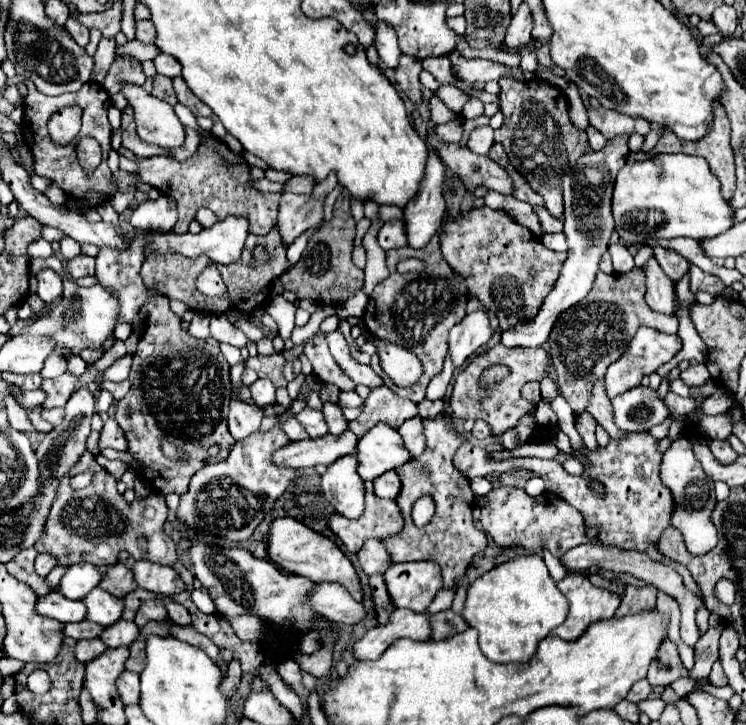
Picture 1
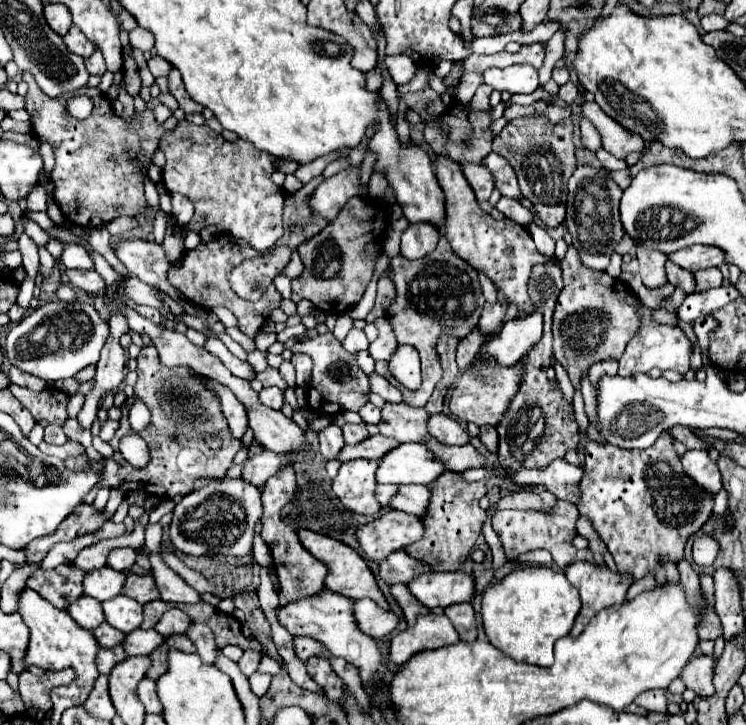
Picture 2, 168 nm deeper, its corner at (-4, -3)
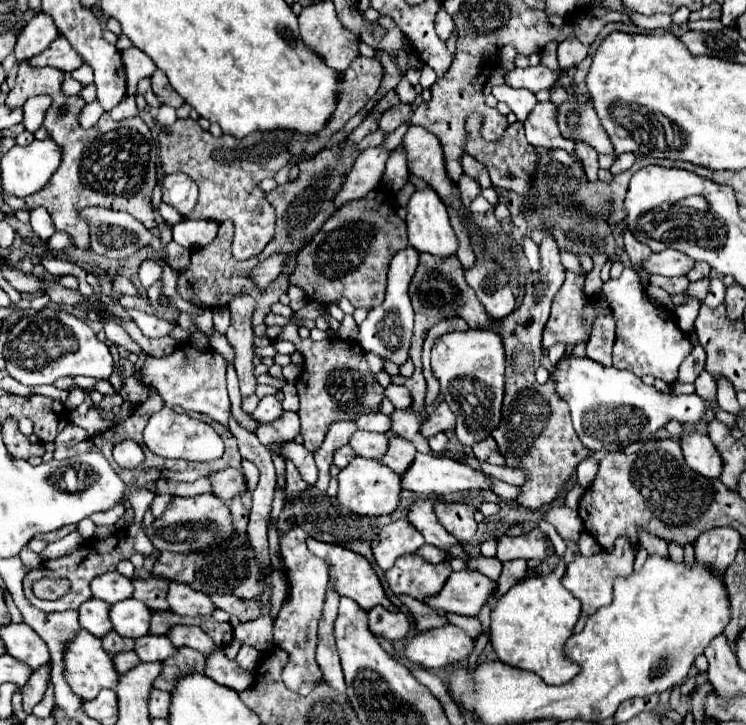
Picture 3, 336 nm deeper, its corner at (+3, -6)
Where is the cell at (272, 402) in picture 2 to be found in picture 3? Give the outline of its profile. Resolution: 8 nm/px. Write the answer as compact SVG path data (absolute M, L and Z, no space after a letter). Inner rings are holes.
M265 396L259 400L259 406L255 408L253 418L259 420L261 424L267 424L267 422L273 422L275 418L279 418L281 414L283 414L281 402L275 396Z

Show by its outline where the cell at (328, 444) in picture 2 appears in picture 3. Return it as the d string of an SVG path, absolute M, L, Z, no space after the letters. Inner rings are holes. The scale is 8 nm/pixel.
M341 446L341 448L337 448L335 450L335 454L333 454L333 464L335 466L347 466L347 462L351 462L351 458L355 456L355 452L349 448L349 446Z

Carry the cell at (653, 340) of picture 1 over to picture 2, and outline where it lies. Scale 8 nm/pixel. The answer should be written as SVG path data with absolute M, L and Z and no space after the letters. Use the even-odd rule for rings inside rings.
M640 305L638 307L638 315L640 315L640 329L638 333L630 339L622 359L620 359L620 369L618 375L626 377L626 375L636 375L636 373L648 373L650 369L658 367L662 371L672 369L678 373L686 373L690 369L690 355L692 355L692 343L686 339L686 335L682 333L680 327L668 327L664 323L654 321L652 317L652 309Z

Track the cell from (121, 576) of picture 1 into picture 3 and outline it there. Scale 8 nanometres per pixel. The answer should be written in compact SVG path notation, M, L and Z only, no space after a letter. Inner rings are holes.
M133 578L133 598L141 600L151 610L167 610L167 586L169 582L165 578Z

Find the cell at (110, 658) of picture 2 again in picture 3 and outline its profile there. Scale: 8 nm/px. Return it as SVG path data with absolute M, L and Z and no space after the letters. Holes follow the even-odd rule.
M129 650L129 652L115 654L115 656L113 656L113 662L115 662L115 670L117 670L117 674L125 674L127 670L131 670L133 666L139 664L139 658L137 658L137 654L135 654L133 650Z

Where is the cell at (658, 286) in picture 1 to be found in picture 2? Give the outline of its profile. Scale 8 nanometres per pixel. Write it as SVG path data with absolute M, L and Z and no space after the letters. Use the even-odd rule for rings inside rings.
M638 247L636 259L640 263L640 275L642 275L642 283L646 287L652 287L654 289L654 287L662 287L666 283L664 263L666 263L668 257L662 255L662 251Z

